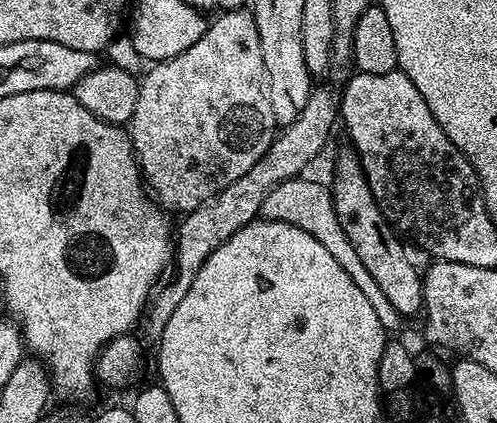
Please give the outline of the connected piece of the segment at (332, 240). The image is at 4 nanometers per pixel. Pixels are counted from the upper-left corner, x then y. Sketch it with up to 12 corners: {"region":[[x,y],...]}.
{"region":[[285,180],[268,190],[261,219],[312,234],[368,298],[380,326],[404,317],[348,242],[330,188]]}

